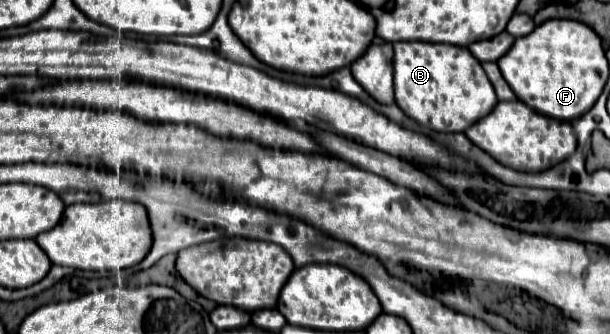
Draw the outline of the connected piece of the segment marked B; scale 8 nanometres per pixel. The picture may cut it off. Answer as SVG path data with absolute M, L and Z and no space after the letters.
M394 42L396 104L418 124L438 132L464 132L496 106L494 88L468 48L432 42Z

